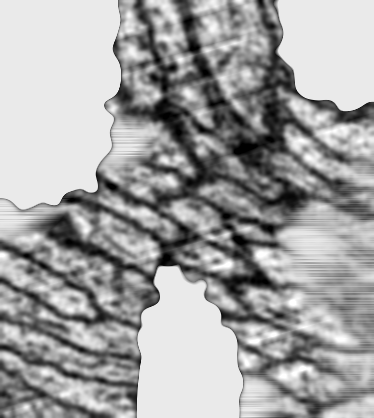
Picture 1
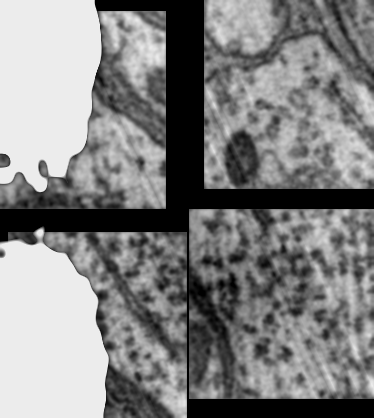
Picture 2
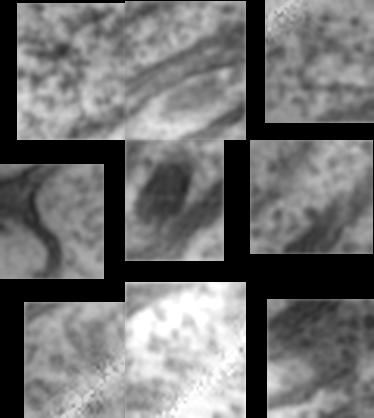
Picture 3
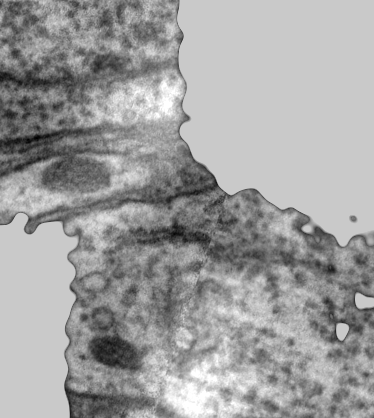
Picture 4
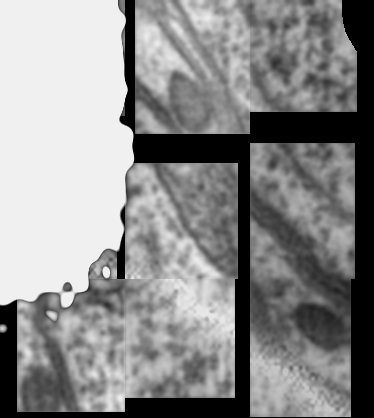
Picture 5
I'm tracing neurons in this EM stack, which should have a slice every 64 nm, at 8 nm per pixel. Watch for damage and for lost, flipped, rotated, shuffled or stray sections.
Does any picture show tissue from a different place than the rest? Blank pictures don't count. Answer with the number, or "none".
1

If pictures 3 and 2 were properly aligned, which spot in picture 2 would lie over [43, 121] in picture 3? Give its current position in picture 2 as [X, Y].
[121, 236]

